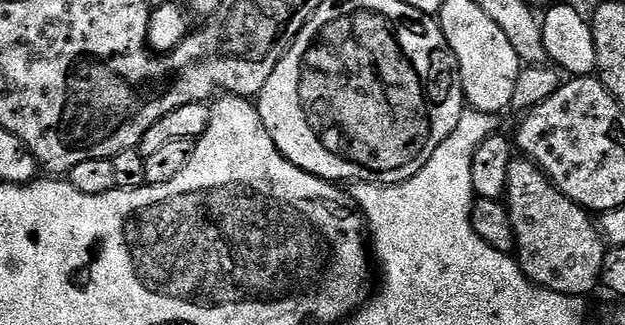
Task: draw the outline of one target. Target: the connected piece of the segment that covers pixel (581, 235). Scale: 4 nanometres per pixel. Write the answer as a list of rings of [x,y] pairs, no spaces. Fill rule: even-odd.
[[[526,157],[512,158],[509,165],[505,206],[515,234],[513,255],[529,281],[550,291],[576,297],[587,297],[595,286],[600,286],[609,247],[596,220],[583,207],[561,194]]]

